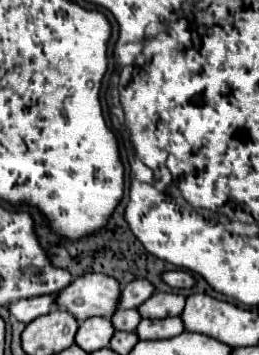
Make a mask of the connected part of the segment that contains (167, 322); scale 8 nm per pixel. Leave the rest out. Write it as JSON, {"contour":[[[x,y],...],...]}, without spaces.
{"contour":[[[181,317],[167,319],[143,319],[137,327],[139,339],[171,339],[185,331]]]}

